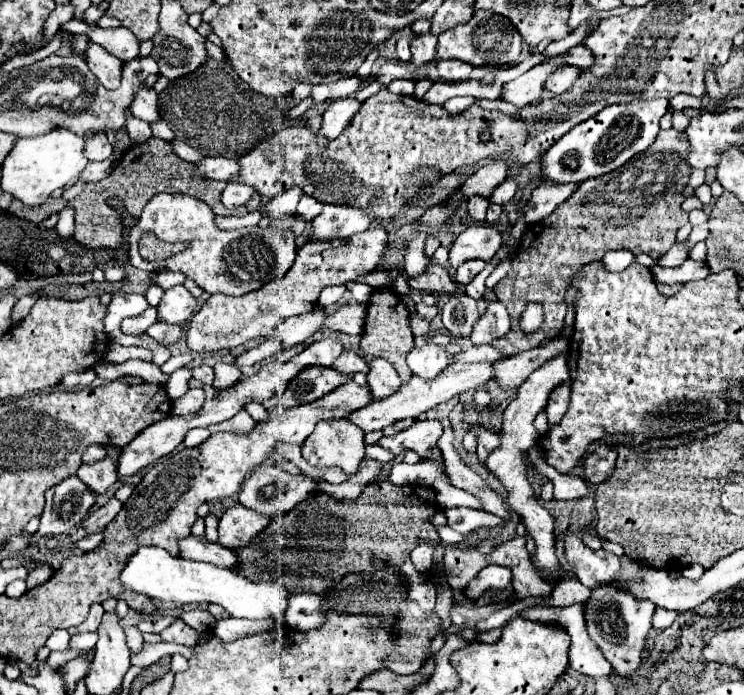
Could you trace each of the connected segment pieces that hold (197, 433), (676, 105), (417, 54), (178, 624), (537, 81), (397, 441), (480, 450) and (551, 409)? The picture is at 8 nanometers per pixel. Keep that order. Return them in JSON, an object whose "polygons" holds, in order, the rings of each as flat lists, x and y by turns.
{"polygons":[[[190,429,190,431,186,433,186,437,184,437,184,445,186,445,186,447,196,447,196,445,200,445,208,435,210,435,208,429]],[[676,95,670,99,670,111,676,111,676,109,684,109,684,107,696,107,700,109,704,105,704,97,692,97,692,95]],[[416,33,414,35,416,39,410,43,410,49,412,49,412,63,414,65,422,65,422,63,428,63,436,57,436,43,438,43,438,37,434,33]],[[176,619,172,625,168,625,162,633,160,633,162,641,168,641,168,643,178,643,178,645,196,645,198,643,198,637,200,633,196,629,192,629,190,625,186,625,182,619]],[[568,53,556,55,550,61,544,61,536,67,532,67,530,71,526,71,524,75,520,75,514,81,504,83,504,93,502,99,516,105,516,107,526,107,532,103,538,103,542,93,544,93,544,81,560,67,564,67,568,61]],[[424,419,424,421,416,421,412,427,404,431,398,431,396,435,382,437,378,443,394,455,404,449,414,449,420,455,420,459,424,459,428,455,428,449,436,445,440,435,442,435,440,421]],[[470,425,468,431,472,431,478,439,478,447,476,447,476,455,480,459,480,463,484,463,484,459,488,457,488,451,492,451,492,447,498,447,498,435,484,429,482,425]],[[570,381,550,393,550,399,548,399,548,405,546,405,546,415,548,415,548,427,550,429,560,423,560,419,564,417,564,413,568,409,568,403,570,403]]]}

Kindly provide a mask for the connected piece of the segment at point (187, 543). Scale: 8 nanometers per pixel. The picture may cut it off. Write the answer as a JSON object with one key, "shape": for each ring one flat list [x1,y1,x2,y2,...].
{"shape":[[186,535,180,539,180,555,186,559,196,559,196,561,206,561,218,567,228,567,232,569,236,565,236,555,222,547,216,541,208,541,206,537,196,537,196,535]]}

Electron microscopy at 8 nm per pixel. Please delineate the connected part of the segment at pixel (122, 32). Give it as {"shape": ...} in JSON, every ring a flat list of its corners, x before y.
{"shape":[[68,21,62,25,66,31,70,33,84,33,88,35,94,43,102,45,108,53,112,53,114,57,122,59,122,61,130,61,134,57,138,57,138,41,136,37,124,29,124,27,116,27,116,29,102,29,96,25,86,25,82,21]]}

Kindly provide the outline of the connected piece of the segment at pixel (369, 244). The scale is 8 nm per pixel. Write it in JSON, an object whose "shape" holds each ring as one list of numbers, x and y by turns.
{"shape":[[376,225,374,229,368,229,364,233,356,233,348,239,308,241,298,249,294,265,280,279,270,281,264,287,240,297,228,297,222,293,212,295,188,323,188,349,196,353,232,349,250,339,270,337,286,317,312,311,324,287,344,285,374,271,386,251,388,231,382,225]]}

